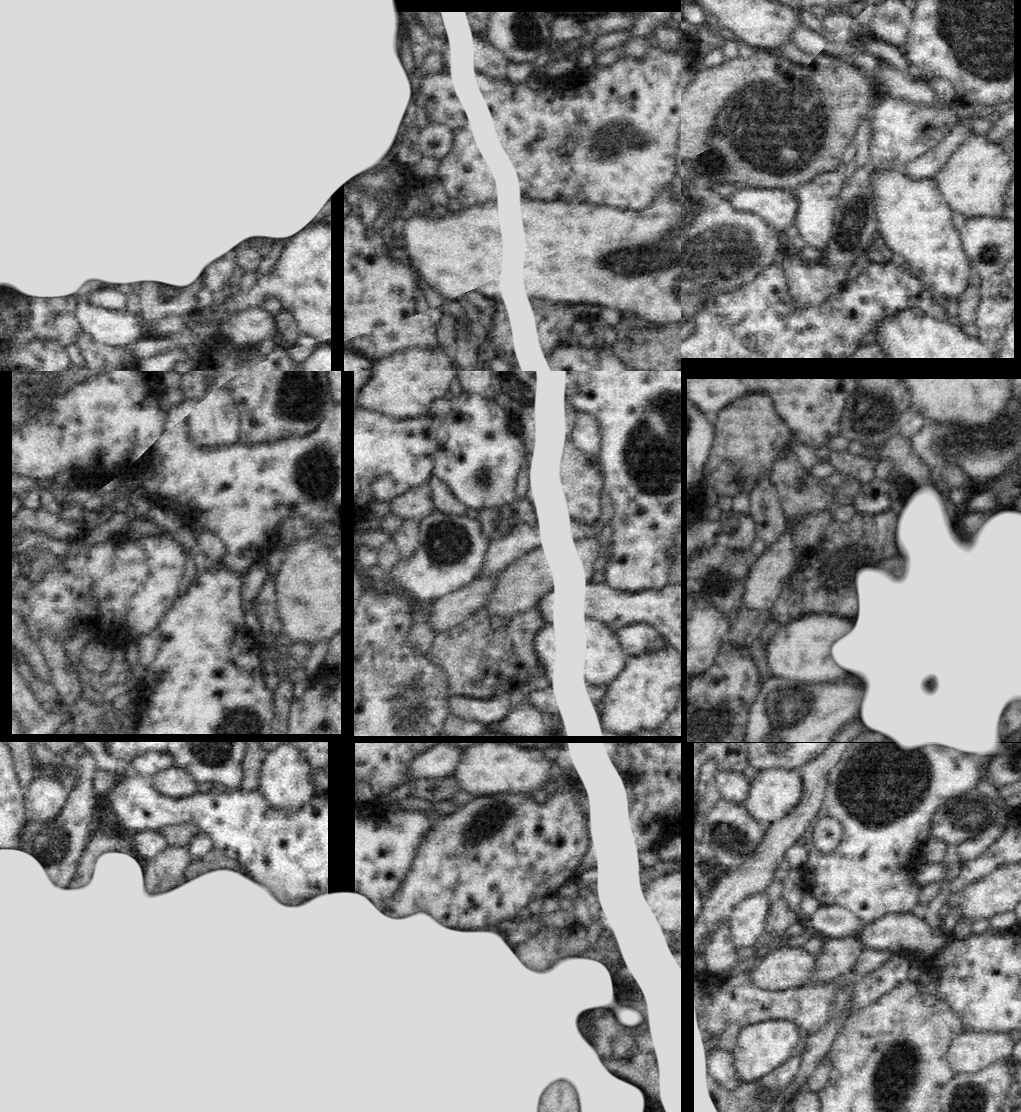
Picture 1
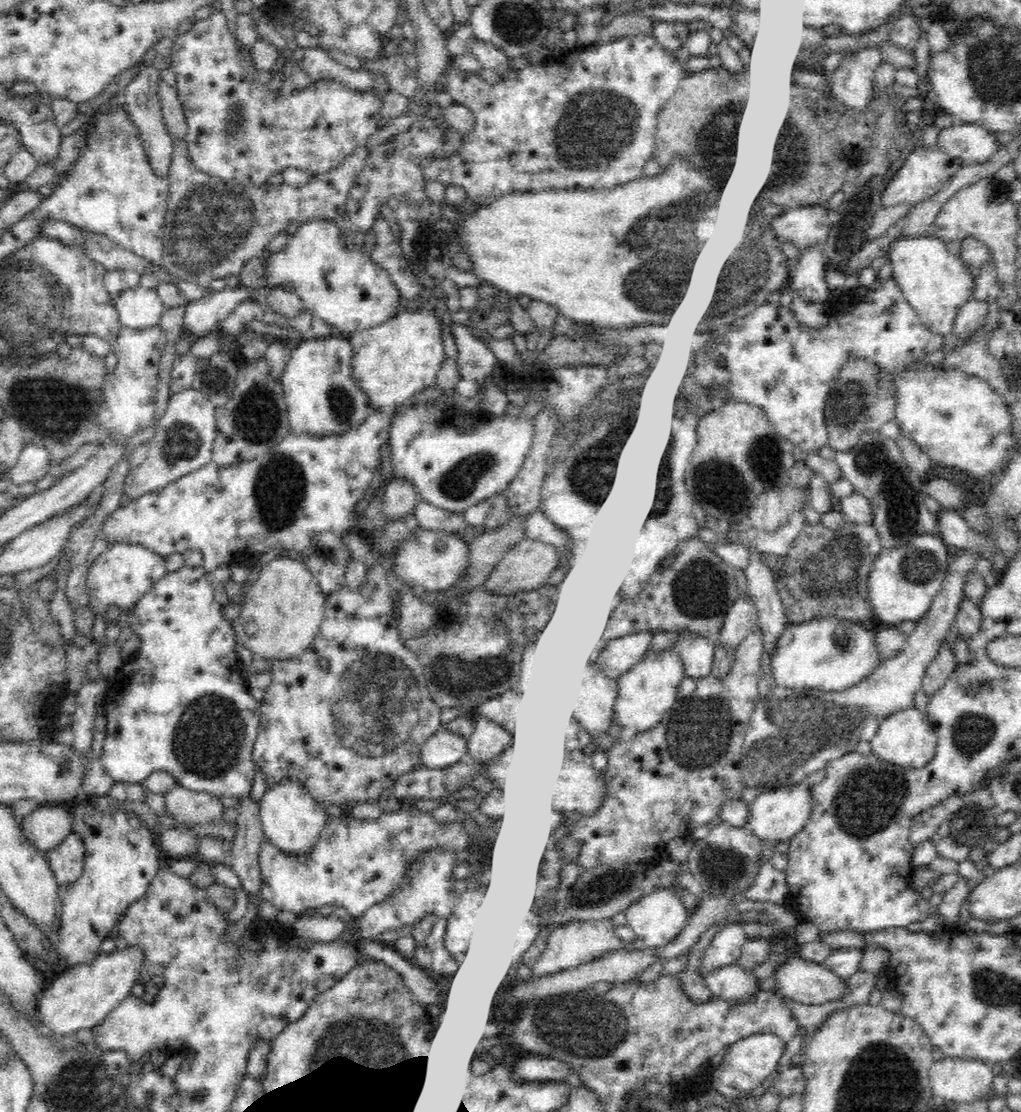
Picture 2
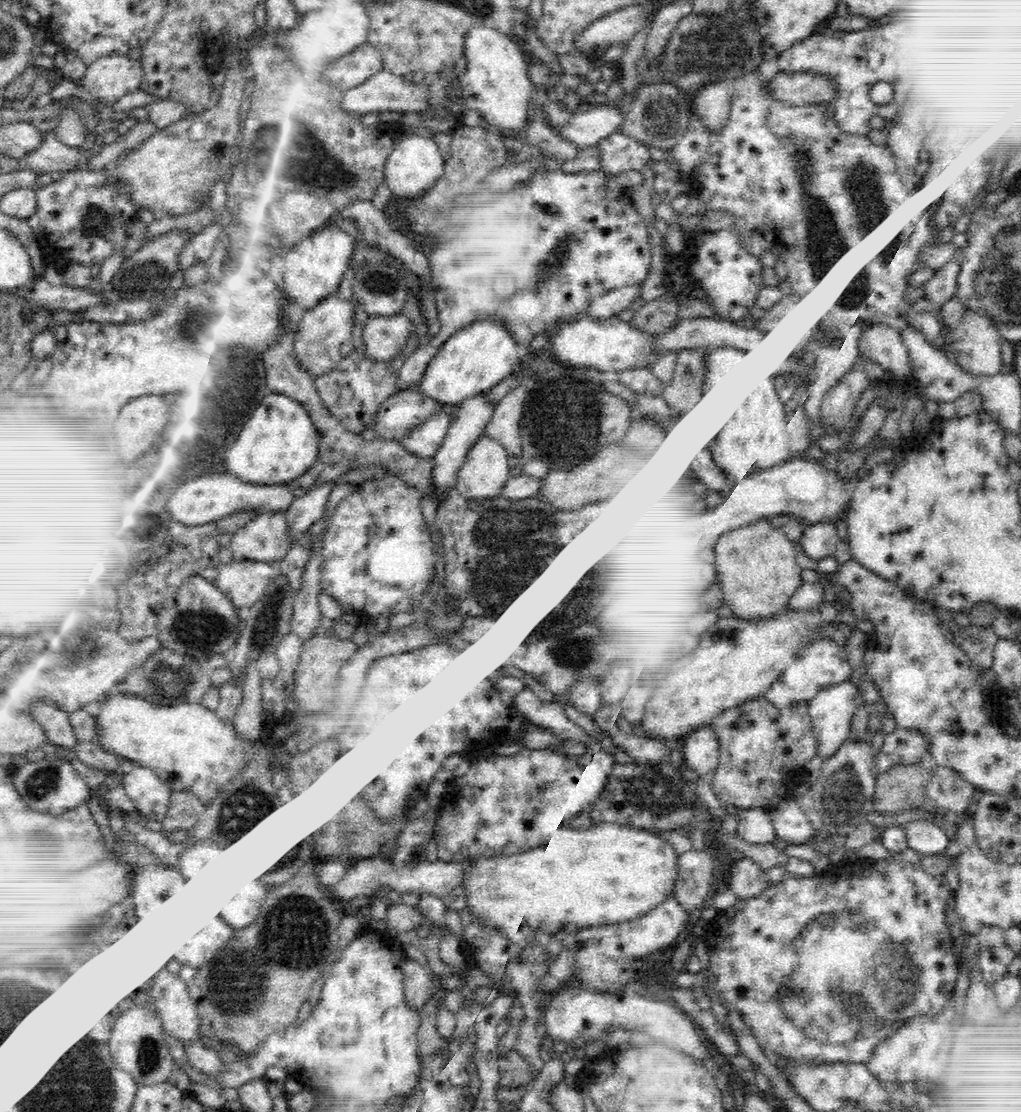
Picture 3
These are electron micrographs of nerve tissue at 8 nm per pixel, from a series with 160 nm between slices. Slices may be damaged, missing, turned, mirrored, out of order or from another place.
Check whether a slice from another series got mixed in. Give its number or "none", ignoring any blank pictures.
none

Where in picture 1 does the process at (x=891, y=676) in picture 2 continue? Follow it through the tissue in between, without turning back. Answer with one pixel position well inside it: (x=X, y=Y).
(x=789, y=723)

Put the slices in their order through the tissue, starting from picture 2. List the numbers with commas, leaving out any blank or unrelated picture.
2, 1, 3

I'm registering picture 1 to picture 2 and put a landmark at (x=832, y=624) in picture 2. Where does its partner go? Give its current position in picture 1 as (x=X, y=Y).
(x=846, y=616)

